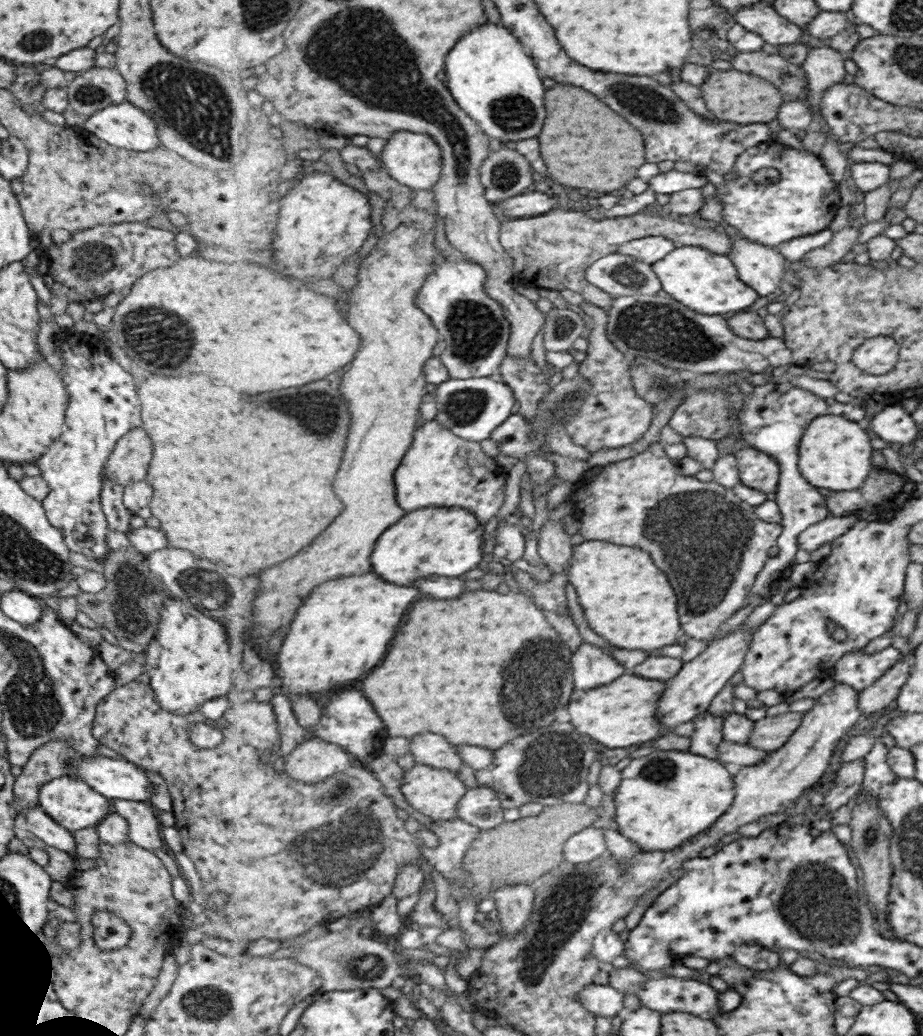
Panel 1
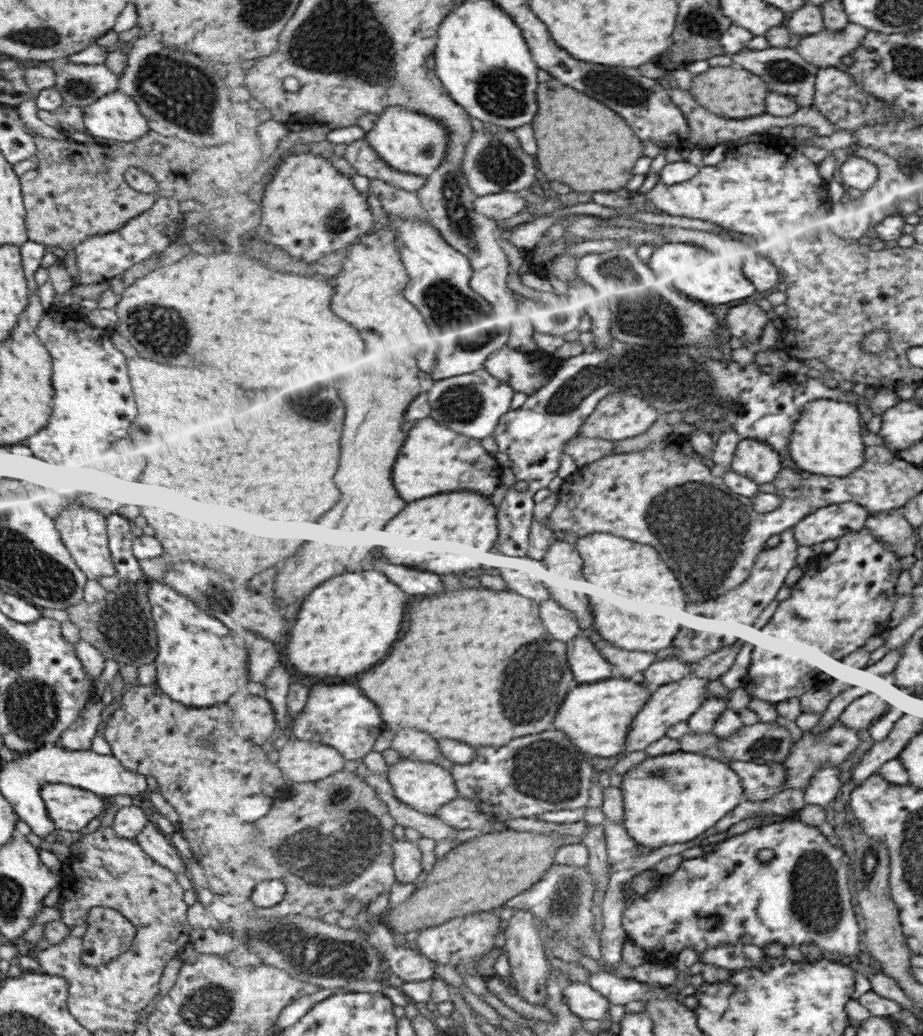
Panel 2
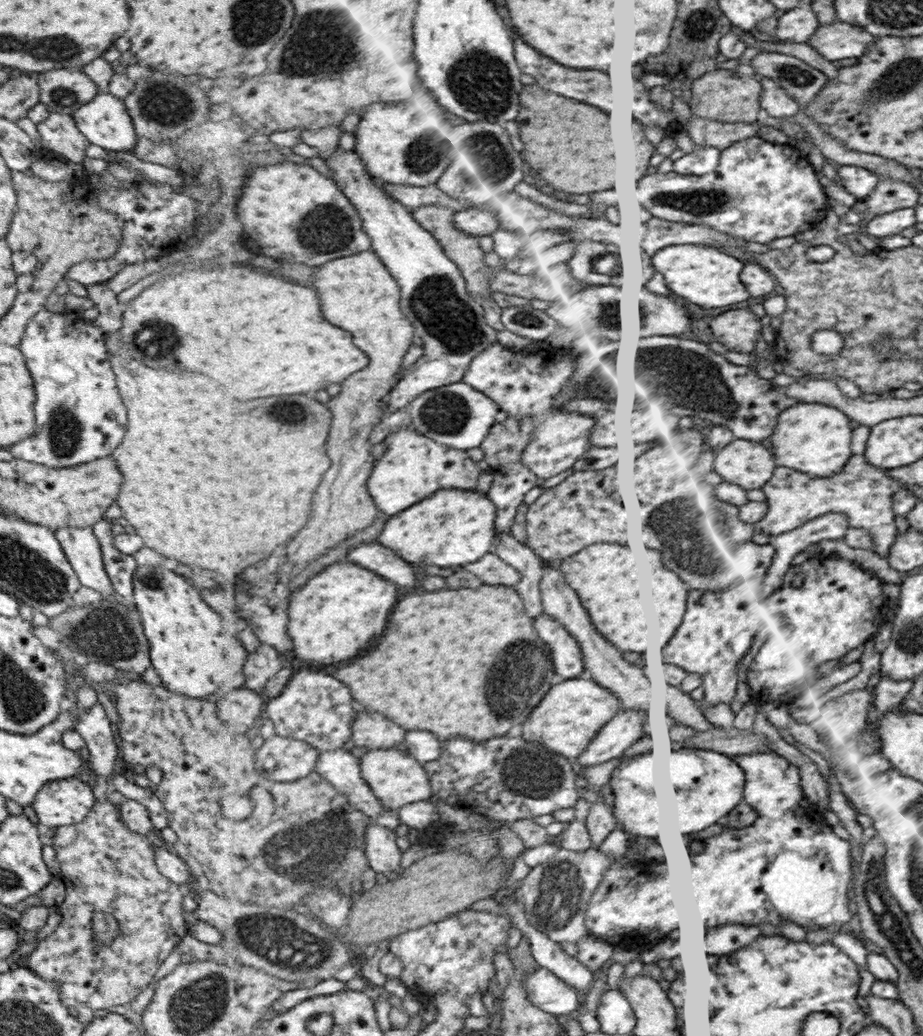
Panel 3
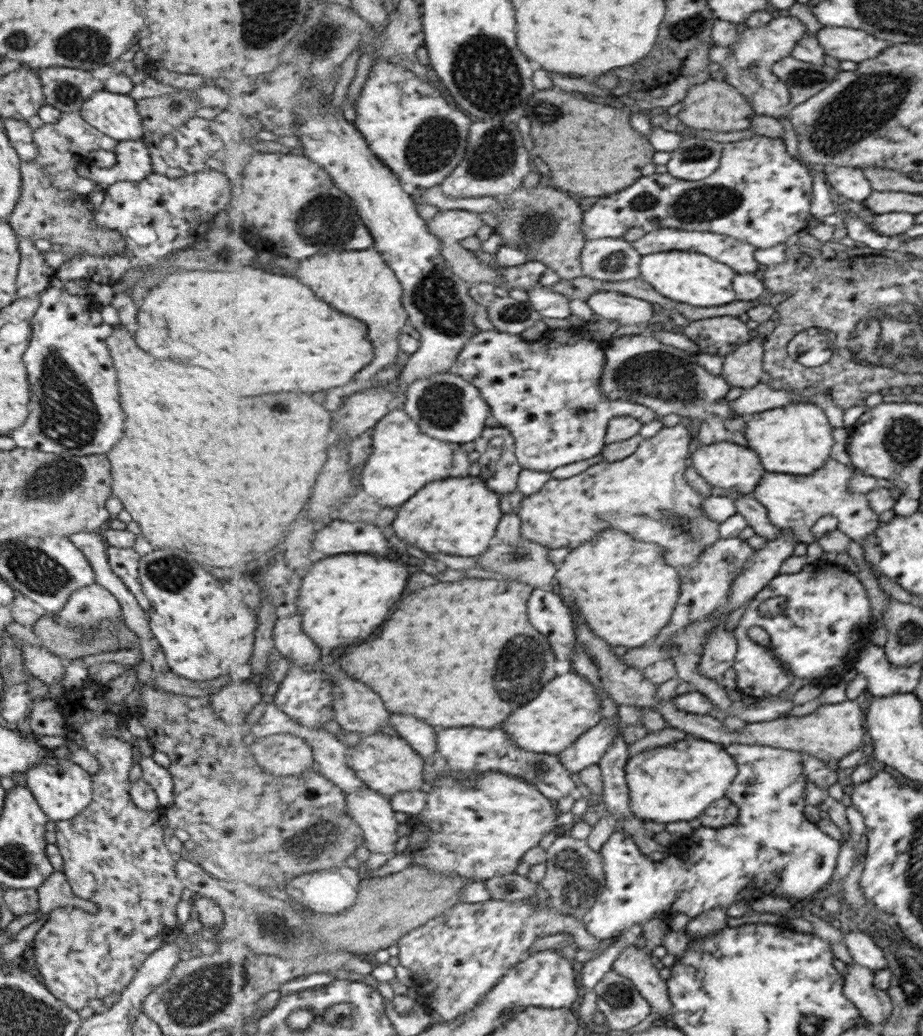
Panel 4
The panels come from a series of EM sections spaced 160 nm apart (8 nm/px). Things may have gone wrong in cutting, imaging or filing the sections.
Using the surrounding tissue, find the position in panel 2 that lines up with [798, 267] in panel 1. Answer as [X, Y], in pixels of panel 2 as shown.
[805, 257]

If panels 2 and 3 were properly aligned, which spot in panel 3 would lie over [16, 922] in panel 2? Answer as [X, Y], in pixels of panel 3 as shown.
[14, 921]

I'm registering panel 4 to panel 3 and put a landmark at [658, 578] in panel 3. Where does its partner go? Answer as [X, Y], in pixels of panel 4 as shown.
[650, 574]

